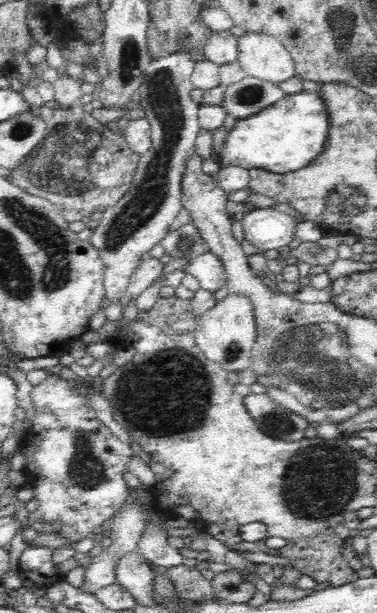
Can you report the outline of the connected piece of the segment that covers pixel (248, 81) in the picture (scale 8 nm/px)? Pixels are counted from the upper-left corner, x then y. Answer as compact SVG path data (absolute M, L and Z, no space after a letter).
M245 76L242 81L224 86L225 98L219 107L237 122L247 121L261 115L265 110L283 101L286 94L277 85Z

